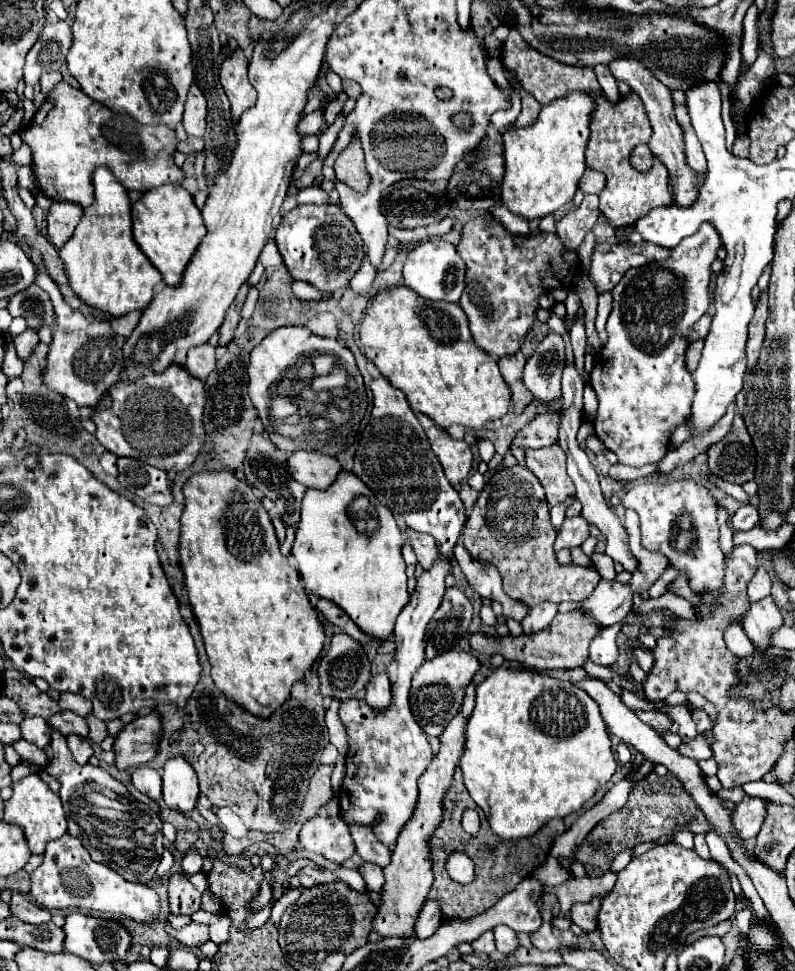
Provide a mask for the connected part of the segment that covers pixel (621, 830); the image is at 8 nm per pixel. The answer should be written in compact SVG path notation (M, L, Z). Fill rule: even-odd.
M648 774L630 792L630 798L622 810L610 814L588 832L588 836L578 846L572 860L582 862L586 868L586 874L590 878L596 878L608 872L610 862L614 860L616 854L630 850L642 842L658 840L660 836L672 836L674 832L680 832L680 830L690 830L692 834L706 834L710 826L702 810L698 810L696 802L690 798L690 794L682 788L682 784L672 774L666 774L666 776Z

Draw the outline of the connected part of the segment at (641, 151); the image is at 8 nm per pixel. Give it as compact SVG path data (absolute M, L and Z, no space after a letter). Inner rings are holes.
M636 146L634 152L632 152L630 162L632 162L634 168L640 170L640 172L648 170L648 164L652 162L652 160L650 160L650 152L648 152L648 146Z

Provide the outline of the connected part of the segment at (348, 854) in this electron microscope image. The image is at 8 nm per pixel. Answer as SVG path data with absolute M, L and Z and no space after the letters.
M314 816L300 830L300 846L330 862L342 864L354 856L354 842L340 816Z

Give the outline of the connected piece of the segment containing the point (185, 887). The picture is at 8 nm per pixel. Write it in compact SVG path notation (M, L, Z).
M182 874L168 878L168 902L172 914L194 914L200 908L200 892Z

